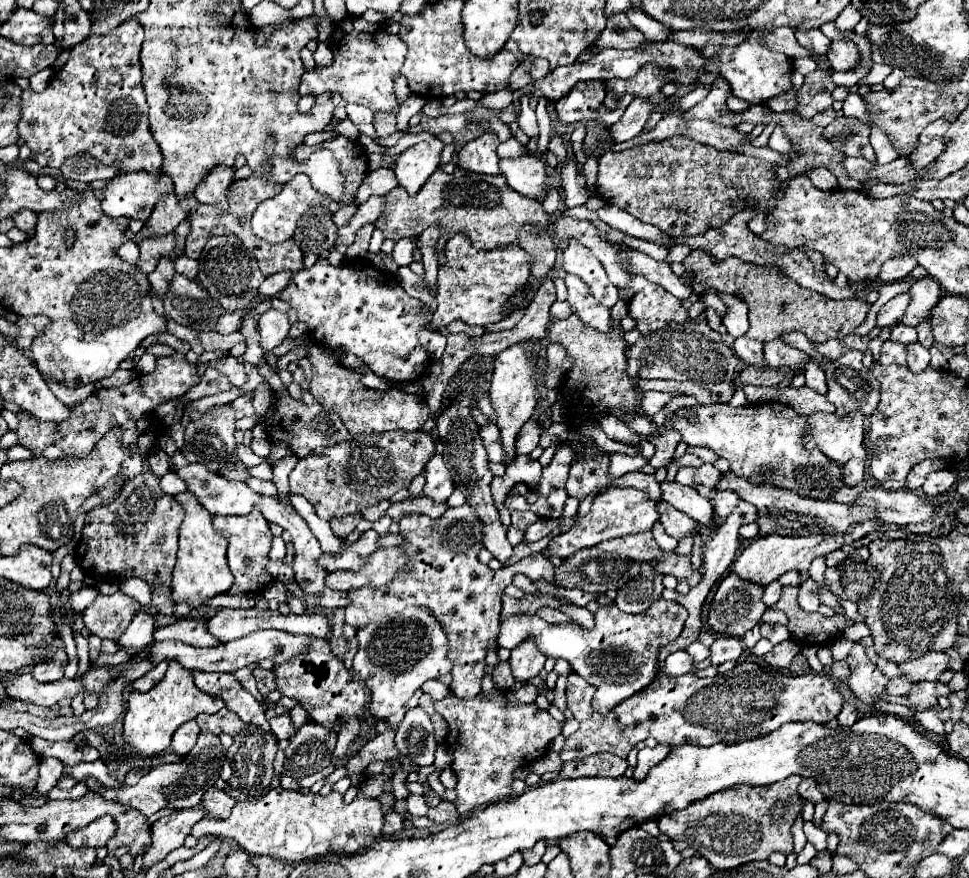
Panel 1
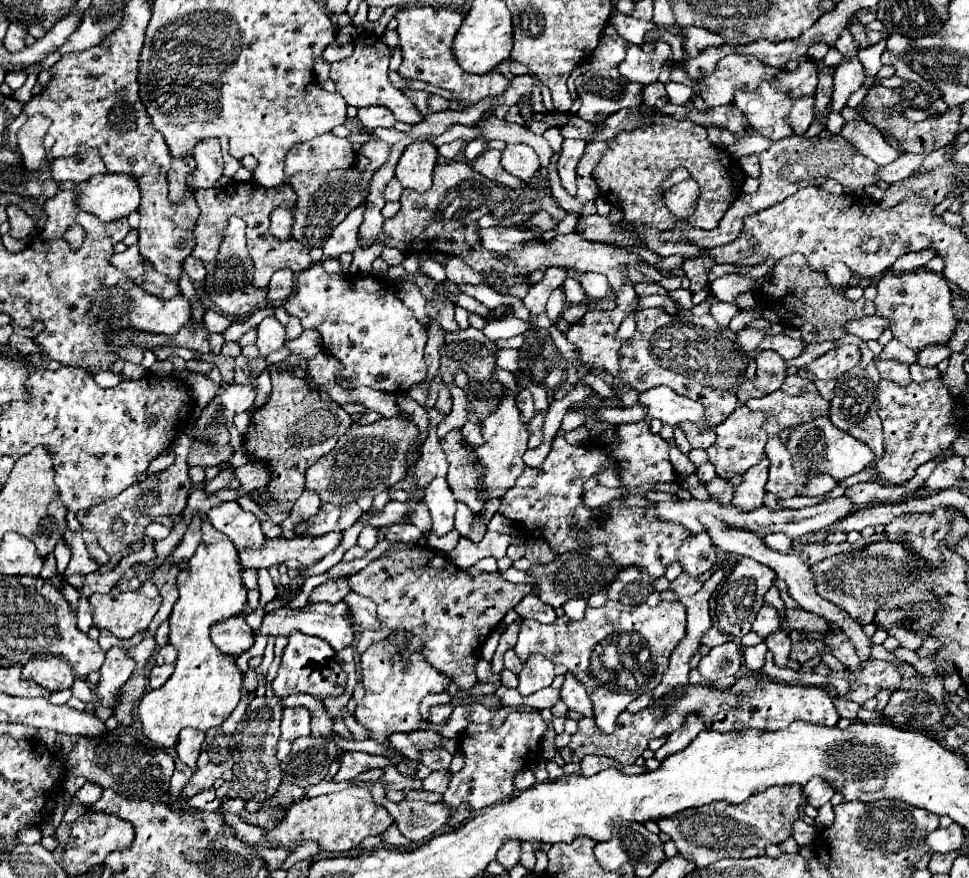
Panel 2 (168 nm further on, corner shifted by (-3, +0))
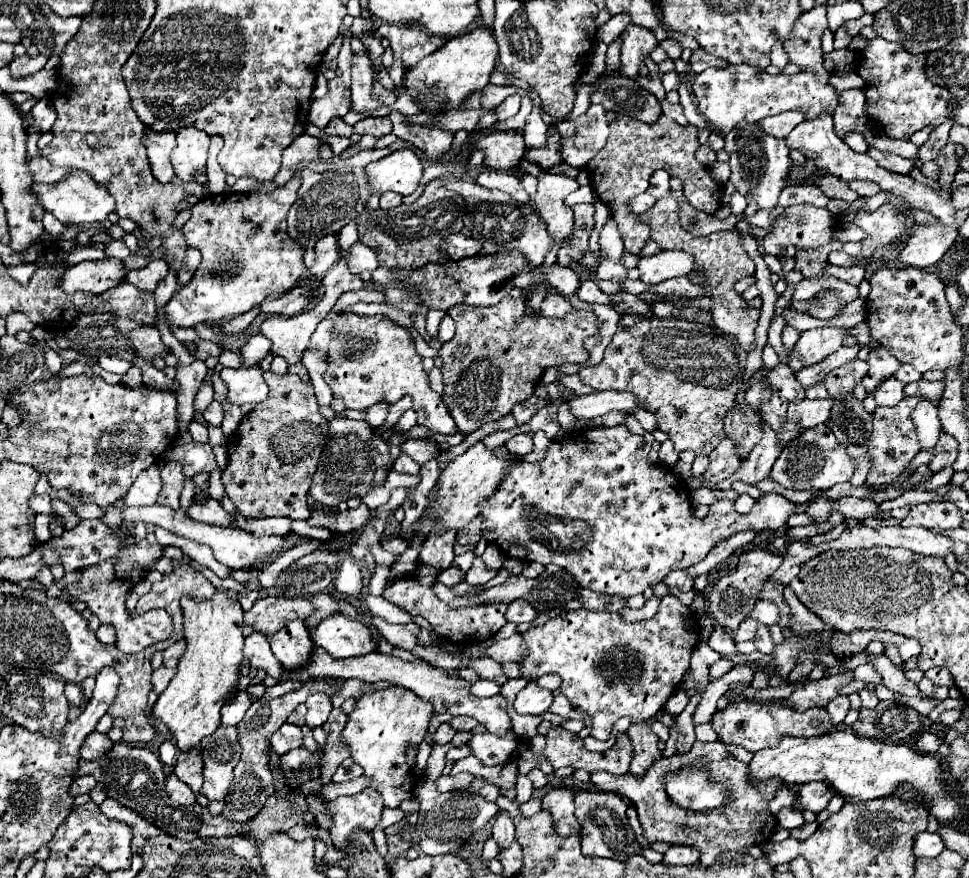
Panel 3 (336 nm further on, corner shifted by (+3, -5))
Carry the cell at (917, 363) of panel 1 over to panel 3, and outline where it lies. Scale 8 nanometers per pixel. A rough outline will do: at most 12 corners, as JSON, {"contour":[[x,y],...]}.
{"contour":[[924,379],[908,383],[906,395],[922,395],[936,403],[942,397],[944,381]]}

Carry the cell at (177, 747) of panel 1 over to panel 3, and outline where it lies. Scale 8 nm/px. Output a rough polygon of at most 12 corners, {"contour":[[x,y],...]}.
{"contour":[[198,751],[178,755],[174,773],[194,793],[202,789],[204,761]]}

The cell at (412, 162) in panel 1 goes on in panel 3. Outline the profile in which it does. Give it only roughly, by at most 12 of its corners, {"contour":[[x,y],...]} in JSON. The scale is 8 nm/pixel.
{"contour":[[412,149],[366,165],[370,193],[410,195],[422,177]]}

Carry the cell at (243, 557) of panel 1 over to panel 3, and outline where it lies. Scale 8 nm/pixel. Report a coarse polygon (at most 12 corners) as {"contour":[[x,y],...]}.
{"contour":[[214,499],[192,501],[194,521],[230,527],[232,517]]}

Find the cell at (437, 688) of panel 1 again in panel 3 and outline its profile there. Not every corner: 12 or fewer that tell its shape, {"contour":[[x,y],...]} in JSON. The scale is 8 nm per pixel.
{"contour":[[556,695],[550,711],[562,719],[584,719],[564,695]]}

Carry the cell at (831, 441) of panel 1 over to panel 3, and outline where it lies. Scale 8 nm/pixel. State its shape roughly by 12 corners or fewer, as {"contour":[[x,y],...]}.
{"contour":[[826,425],[806,429],[770,477],[794,491],[850,481],[854,461]]}

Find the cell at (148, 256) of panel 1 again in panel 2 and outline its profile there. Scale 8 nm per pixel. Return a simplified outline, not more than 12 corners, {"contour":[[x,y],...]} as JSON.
{"contour":[[138,244],[122,254],[112,254],[110,262],[132,278],[146,270]]}

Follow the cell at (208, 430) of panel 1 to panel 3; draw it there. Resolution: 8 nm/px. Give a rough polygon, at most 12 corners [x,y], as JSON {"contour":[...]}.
{"contour":[[260,367],[222,369],[228,399],[260,403],[268,385]]}

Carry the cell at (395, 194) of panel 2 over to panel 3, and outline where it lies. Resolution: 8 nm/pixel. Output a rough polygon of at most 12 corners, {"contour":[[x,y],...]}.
{"contour":[[384,193],[380,197],[382,209],[402,205],[402,195]]}

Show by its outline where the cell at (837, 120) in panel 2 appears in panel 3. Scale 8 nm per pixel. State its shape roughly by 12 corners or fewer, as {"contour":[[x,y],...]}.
{"contour":[[848,133],[844,137],[852,151],[866,153],[868,143],[860,133]]}

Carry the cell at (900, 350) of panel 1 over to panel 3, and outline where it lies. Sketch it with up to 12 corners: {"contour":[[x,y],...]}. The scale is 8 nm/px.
{"contour":[[894,377],[874,391],[876,405],[892,407],[904,399],[904,383]]}

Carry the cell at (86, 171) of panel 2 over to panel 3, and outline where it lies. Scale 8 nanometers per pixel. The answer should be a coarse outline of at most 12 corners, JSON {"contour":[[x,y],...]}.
{"contour":[[42,155],[28,157],[34,181],[64,179],[68,169],[48,165]]}

